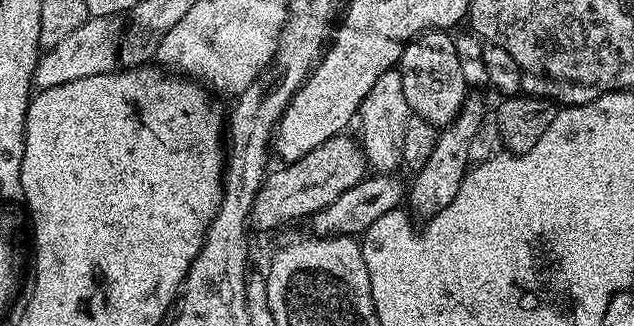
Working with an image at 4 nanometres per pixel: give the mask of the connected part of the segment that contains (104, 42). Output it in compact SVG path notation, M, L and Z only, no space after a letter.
M94 16L68 38L63 38L59 46L48 49L35 66L34 85L38 89L54 88L63 86L63 82L75 82L79 78L114 71L119 64L119 45L123 40L123 32L117 29L117 23L116 19L108 16Z

